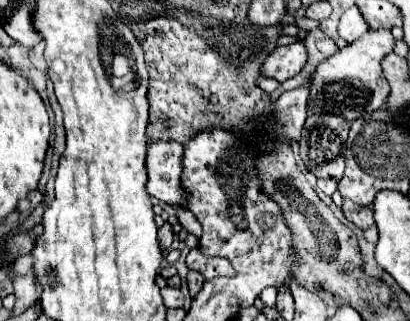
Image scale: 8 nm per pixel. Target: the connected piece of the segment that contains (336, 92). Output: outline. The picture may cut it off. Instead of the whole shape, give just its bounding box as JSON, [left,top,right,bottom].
[308,29,394,125]

